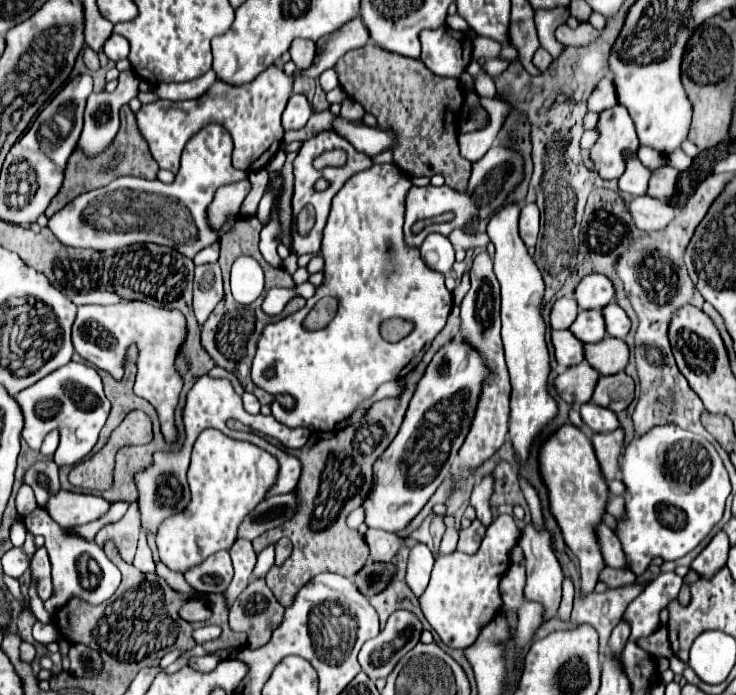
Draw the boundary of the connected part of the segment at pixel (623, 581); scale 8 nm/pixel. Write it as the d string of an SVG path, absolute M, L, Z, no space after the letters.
M604 566L600 570L600 576L598 576L598 582L604 582L608 588L626 586L626 584L632 584L634 580L636 580L636 576L630 570L624 570L624 568L608 568L608 566Z

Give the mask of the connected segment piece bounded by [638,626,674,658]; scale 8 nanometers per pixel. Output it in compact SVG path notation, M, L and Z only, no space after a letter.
M662 626L655 633L638 640L638 645L655 657L670 658L673 652L669 642L667 626Z

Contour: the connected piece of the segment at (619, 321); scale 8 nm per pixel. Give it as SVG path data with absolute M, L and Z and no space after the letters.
M616 302L606 304L602 308L602 316L604 316L604 324L606 324L606 334L608 336L624 338L630 332L630 320L628 320L626 312Z

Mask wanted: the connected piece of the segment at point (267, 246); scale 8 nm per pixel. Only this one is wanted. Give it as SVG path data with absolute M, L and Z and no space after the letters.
M272 218L260 232L260 254L264 256L264 260L272 266L282 266L280 256L276 254L276 244L280 242L278 238L278 220Z

